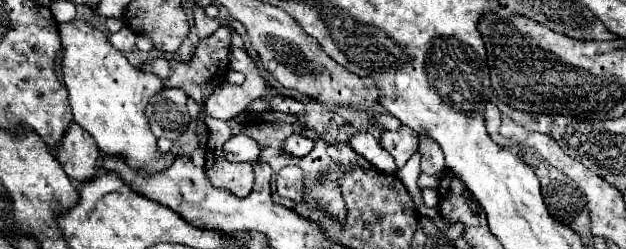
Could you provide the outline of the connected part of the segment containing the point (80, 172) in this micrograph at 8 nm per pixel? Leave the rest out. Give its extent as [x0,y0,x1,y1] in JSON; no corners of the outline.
[54,123,100,183]

